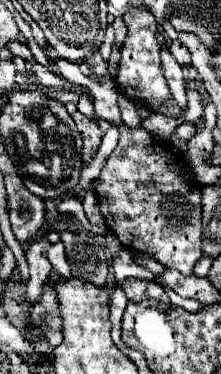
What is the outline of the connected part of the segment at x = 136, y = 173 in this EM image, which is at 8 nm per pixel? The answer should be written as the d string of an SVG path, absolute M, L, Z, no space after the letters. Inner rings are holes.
M58 59L56 65L64 79L88 89L96 115L120 129L118 147L108 157L98 181L94 183L94 193L98 197L98 205L108 229L124 247L132 247L136 251L152 255L166 269L176 269L182 275L192 275L196 261L202 257L200 187L184 183L178 173L170 171L166 161L168 157L172 157L172 151L168 145L162 145L162 141L154 141L144 129L128 129L122 123L116 103L116 81L92 81L90 77L80 73L78 65L70 65L64 59Z

